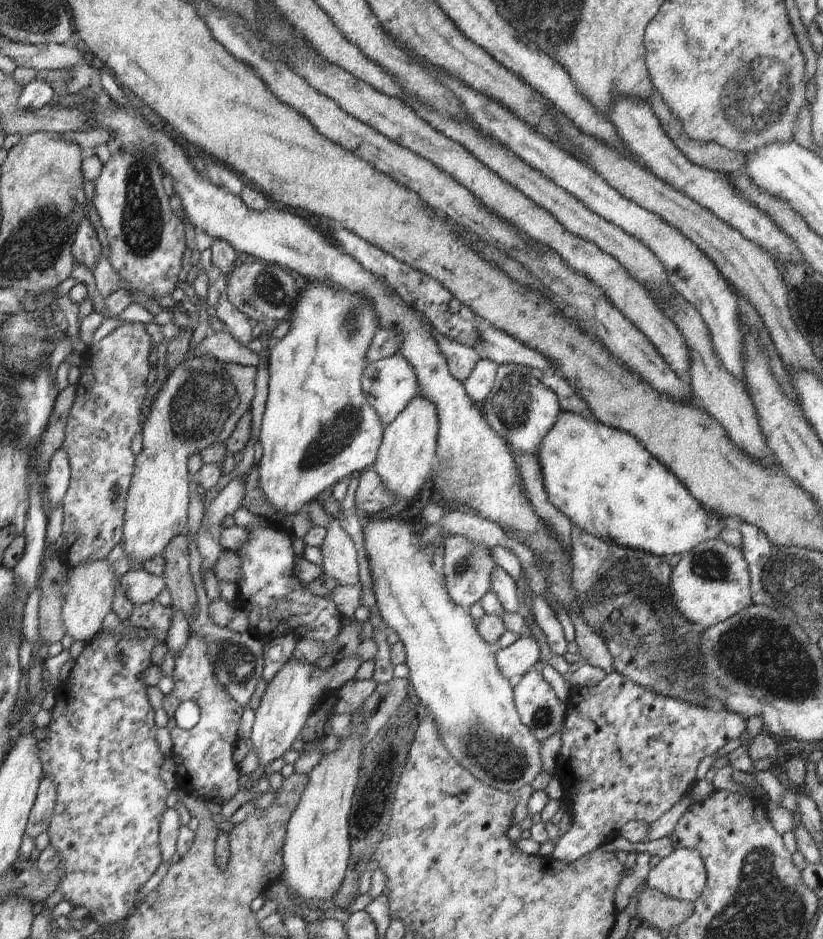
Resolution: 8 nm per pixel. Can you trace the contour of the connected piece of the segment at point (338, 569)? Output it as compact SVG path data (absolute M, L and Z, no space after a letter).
M332 519L326 528L327 535L325 536L324 544L320 547L322 563L321 567L324 574L328 574L330 578L338 580L339 584L343 587L353 586L360 584L358 578L358 555L356 553L356 548L350 536L346 531L344 531L338 519Z

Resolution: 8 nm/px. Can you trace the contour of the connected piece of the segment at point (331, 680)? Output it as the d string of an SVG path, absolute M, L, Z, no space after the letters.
M291 657L280 667L275 677L267 682L259 707L255 710L249 741L252 742L260 758L259 772L264 768L262 765L268 765L288 752L292 743L298 738L300 730L304 728L304 723L313 708L318 704L320 696L332 688L338 690L347 685L346 682L353 680L361 663L359 659L343 659L334 662L327 669L321 669L318 665Z

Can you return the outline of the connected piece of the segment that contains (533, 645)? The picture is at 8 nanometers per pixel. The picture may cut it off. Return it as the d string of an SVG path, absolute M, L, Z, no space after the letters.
M521 636L504 649L494 651L499 671L508 679L524 676L541 658L540 646L534 636Z

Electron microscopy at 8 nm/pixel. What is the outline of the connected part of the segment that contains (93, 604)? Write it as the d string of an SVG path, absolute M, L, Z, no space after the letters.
M88 559L83 563L71 565L67 572L67 595L63 602L61 617L67 636L75 640L91 641L102 629L106 614L111 611L117 577L107 559Z

